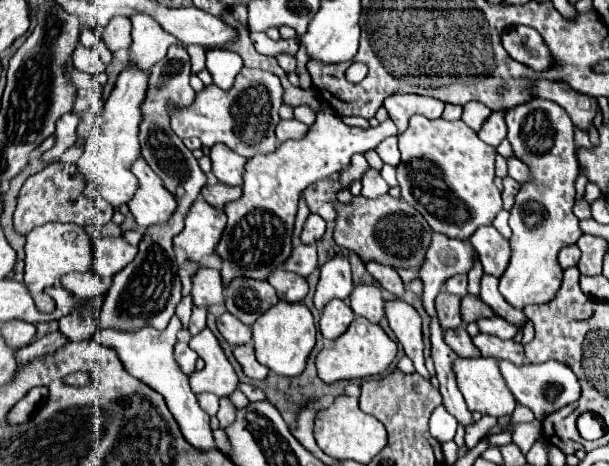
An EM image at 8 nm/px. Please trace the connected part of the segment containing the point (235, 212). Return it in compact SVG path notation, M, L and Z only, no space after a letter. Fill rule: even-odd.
M324 108L316 114L316 122L310 126L308 134L302 140L286 140L282 142L272 156L254 156L244 166L244 194L228 202L224 212L228 216L228 224L222 232L220 242L216 244L216 254L222 260L222 284L230 286L234 278L254 278L266 280L272 270L286 262L292 250L292 230L296 218L296 204L300 192L312 182L324 180L330 174L340 172L350 164L354 154L364 154L374 150L384 138L396 136L398 128L388 118L380 122L376 128L350 128L340 116Z

